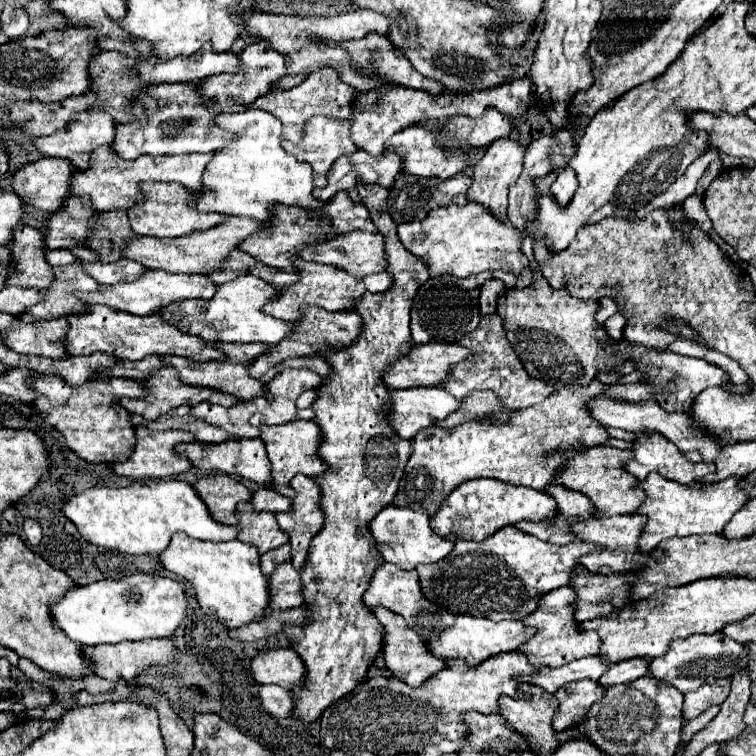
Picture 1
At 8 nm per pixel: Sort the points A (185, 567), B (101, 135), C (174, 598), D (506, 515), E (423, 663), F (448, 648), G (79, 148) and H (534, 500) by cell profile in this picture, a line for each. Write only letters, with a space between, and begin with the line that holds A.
A
B G
C
D H
E
F

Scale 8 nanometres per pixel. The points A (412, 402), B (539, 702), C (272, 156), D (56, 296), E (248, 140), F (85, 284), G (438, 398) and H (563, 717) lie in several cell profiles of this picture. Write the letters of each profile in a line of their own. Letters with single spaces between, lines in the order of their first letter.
A G
B
C E
D F
H

